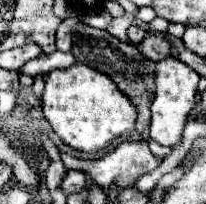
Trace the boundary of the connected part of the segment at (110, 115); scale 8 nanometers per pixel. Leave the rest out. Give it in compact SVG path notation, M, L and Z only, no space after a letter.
M72 64L64 70L52 70L44 76L44 94L42 94L42 108L44 116L50 122L52 130L70 146L82 152L98 152L106 148L116 136L126 134L128 130L134 128L136 122L136 108L132 106L130 98L120 92L120 88L102 72L86 66L86 64Z

